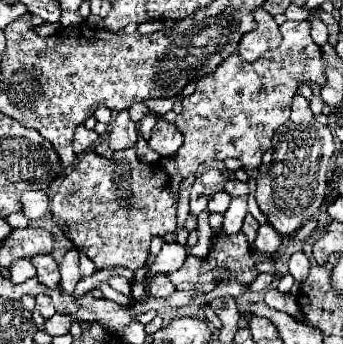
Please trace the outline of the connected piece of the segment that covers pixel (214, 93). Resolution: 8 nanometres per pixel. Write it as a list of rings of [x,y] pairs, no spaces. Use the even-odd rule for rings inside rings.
[[[285,21],[279,27],[283,41],[277,49],[265,51],[257,61],[249,63],[241,59],[237,53],[229,55],[223,63],[217,65],[217,69],[209,75],[203,75],[197,81],[197,89],[193,95],[183,97],[183,111],[175,119],[175,127],[183,133],[185,141],[183,145],[167,157],[159,159],[159,167],[169,175],[189,175],[195,173],[201,163],[207,159],[219,159],[225,161],[229,157],[241,161],[245,171],[257,171],[261,165],[263,153],[271,147],[271,137],[275,129],[289,119],[291,111],[291,101],[299,93],[301,85],[317,85],[319,89],[327,83],[325,77],[325,61],[323,61],[323,51],[321,47],[311,39],[311,23],[309,21]]]

